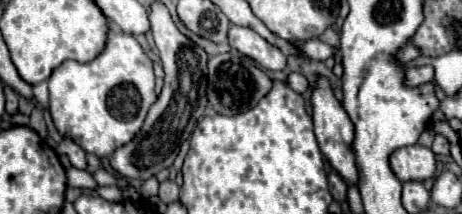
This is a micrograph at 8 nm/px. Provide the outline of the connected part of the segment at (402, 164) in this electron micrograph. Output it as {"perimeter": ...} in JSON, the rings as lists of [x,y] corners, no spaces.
{"perimeter":[[[406,146],[390,156],[390,166],[400,182],[424,182],[436,172],[436,156],[424,146]]]}

